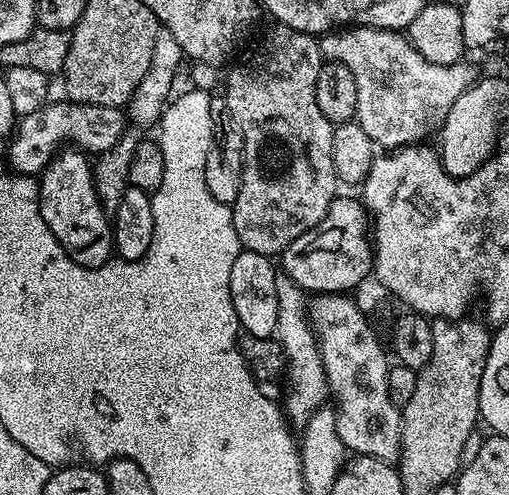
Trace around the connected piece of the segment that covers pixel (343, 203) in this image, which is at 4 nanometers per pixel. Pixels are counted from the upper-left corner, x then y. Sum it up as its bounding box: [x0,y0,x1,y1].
[281,196,373,292]

